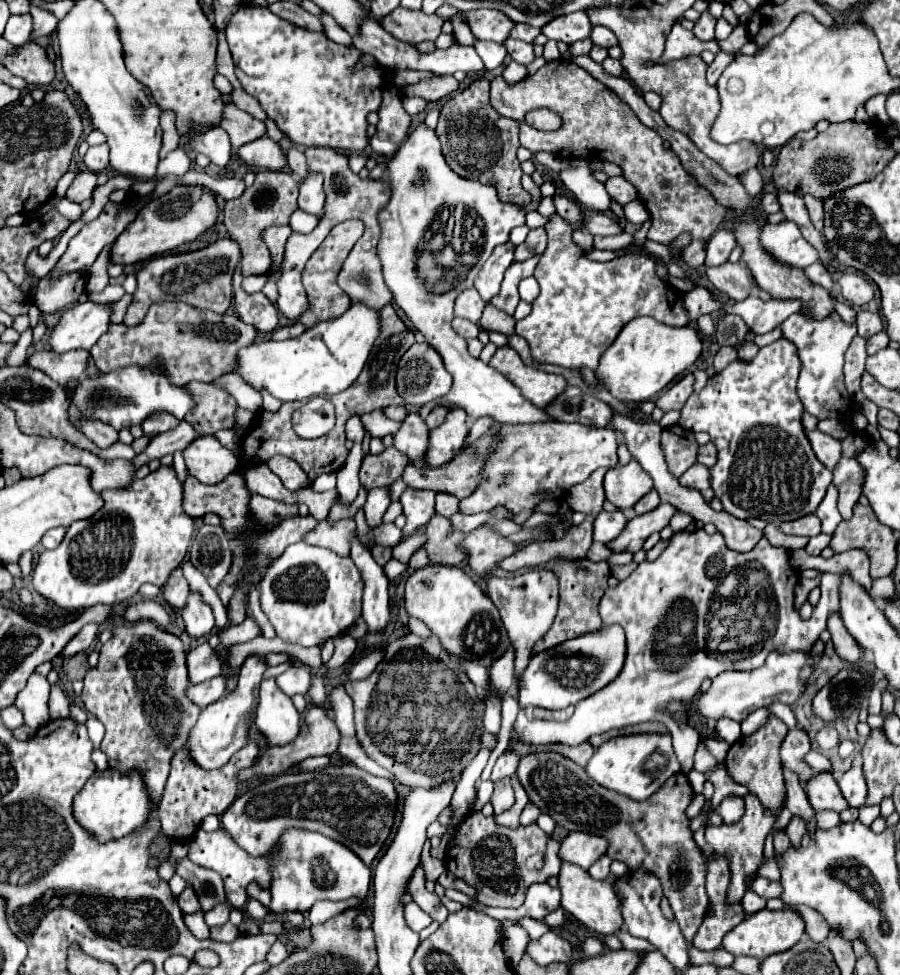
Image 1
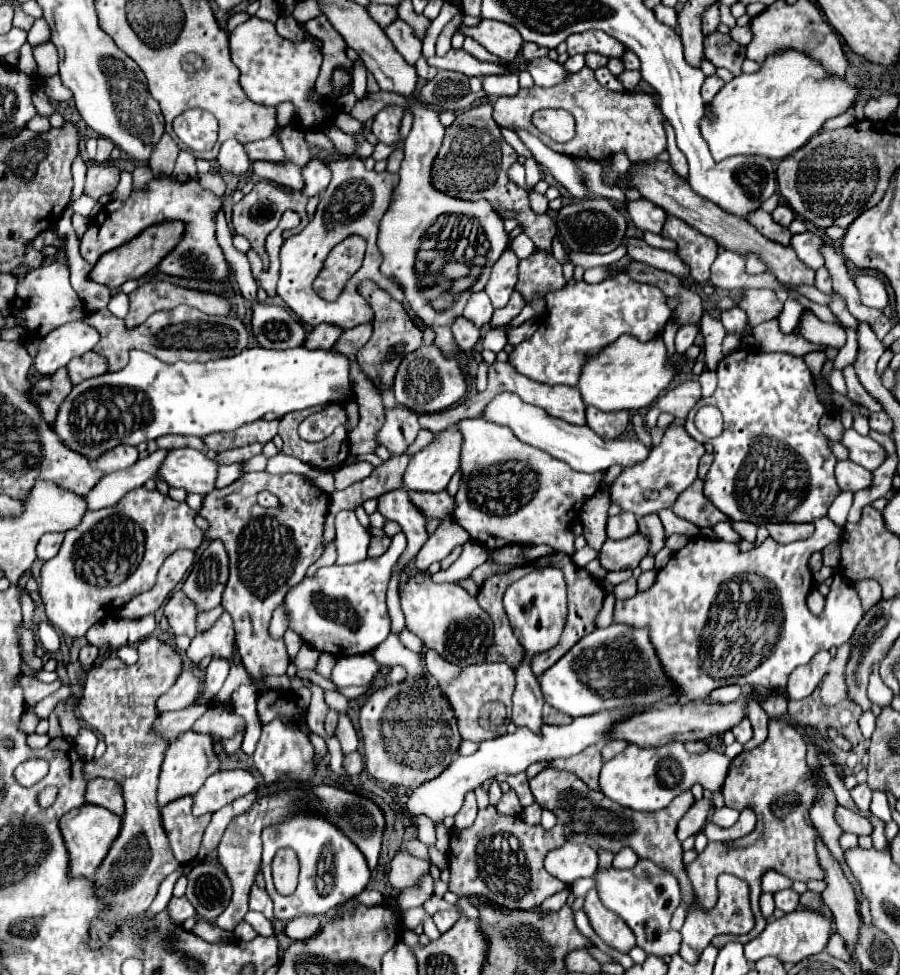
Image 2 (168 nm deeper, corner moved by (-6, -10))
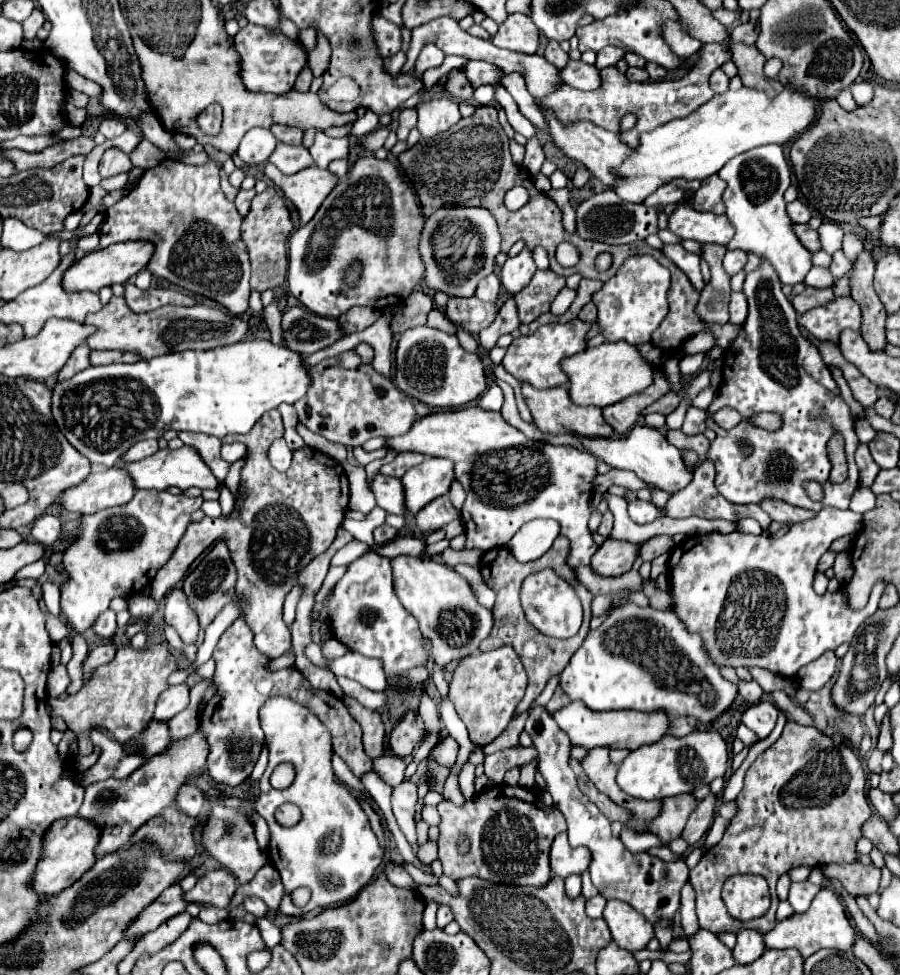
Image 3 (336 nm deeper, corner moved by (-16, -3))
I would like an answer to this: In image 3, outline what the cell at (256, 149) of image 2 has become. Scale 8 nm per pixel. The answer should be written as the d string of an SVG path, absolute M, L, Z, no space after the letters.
M284 143L276 145L276 149L268 161L274 163L286 175L292 175L292 173L296 173L304 167L310 167L314 163L312 155L306 147L294 147L294 145L284 145Z

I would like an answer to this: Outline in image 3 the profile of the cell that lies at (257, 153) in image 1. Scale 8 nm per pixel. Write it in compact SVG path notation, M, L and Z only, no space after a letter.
M266 163L264 173L296 205L296 209L300 211L302 223L308 223L314 217L314 213L318 211L318 207L322 205L322 201L328 197L328 193L338 181L330 171L318 169L316 165L302 169L294 175L284 175L272 163Z

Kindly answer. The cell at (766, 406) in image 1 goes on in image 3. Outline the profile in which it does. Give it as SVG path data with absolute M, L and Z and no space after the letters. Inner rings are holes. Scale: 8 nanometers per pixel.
M764 259L758 271L746 275L744 295L748 297L750 313L740 335L724 353L722 385L708 407L708 411L732 407L742 415L742 421L734 429L724 431L708 413L706 425L716 431L716 439L708 451L708 459L716 465L714 483L724 499L738 505L760 505L764 499L780 499L816 513L826 505L846 509L852 493L858 489L858 467L854 463L858 437L854 433L854 419L818 349L800 335L796 311L780 287L778 273ZM756 413L780 413L782 427L766 431L752 425L750 417ZM834 433L844 437L848 457L848 479L840 485L828 483L830 461L826 443ZM744 443L750 447L750 455L744 455ZM806 481L818 481L824 487L824 497L820 501L808 497L804 491Z

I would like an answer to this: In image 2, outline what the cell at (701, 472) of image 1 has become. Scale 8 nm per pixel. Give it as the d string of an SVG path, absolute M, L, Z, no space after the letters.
M696 478L672 504L672 512L698 528L712 528L720 520L730 520L726 514L718 512L710 500L702 494L702 480Z

